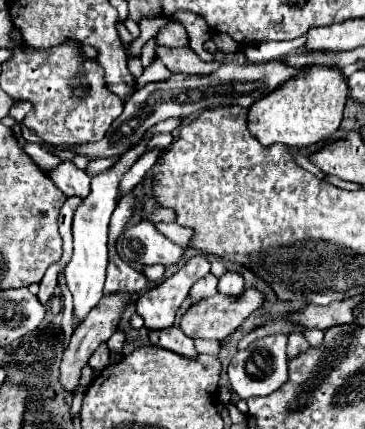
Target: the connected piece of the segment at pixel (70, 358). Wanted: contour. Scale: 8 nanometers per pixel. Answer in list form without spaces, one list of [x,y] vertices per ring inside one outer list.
[[[105,295],[101,299],[101,303],[89,313],[89,317],[83,321],[83,325],[79,325],[71,337],[71,343],[67,347],[67,351],[63,353],[63,361],[61,361],[61,373],[59,373],[59,383],[63,385],[65,391],[73,391],[79,385],[79,377],[81,377],[81,369],[89,363],[89,357],[95,353],[95,349],[105,343],[109,339],[111,333],[117,331],[119,327],[119,317],[121,311],[125,311],[129,305],[133,305],[137,299],[137,295]]]

